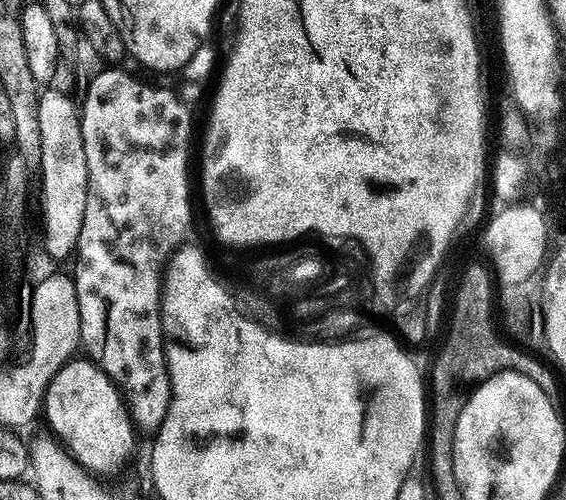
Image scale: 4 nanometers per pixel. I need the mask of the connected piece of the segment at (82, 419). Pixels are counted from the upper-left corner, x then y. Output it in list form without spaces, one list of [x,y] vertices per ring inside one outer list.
[[[73,357],[50,381],[48,391],[45,393],[42,415],[48,418],[48,427],[53,436],[62,444],[65,451],[76,459],[88,472],[96,477],[102,475],[115,476],[118,473],[118,463],[129,462],[132,450],[138,443],[138,433],[130,433],[134,420],[129,408],[118,407],[126,405],[125,396],[114,379],[88,357]]]

